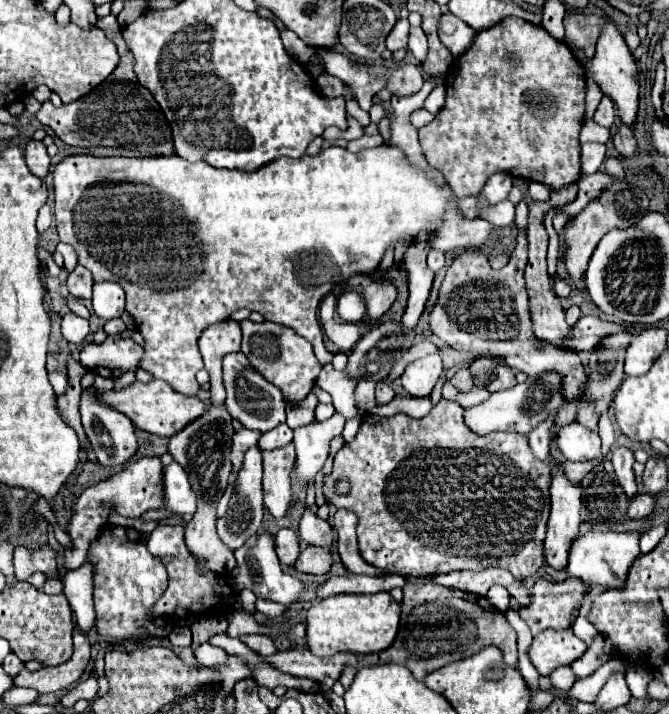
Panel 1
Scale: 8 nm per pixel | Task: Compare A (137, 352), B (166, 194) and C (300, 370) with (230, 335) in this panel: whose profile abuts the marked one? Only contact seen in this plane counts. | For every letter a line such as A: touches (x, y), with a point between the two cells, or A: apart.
A: apart
B: touches (199, 337)
C: touches (241, 335)

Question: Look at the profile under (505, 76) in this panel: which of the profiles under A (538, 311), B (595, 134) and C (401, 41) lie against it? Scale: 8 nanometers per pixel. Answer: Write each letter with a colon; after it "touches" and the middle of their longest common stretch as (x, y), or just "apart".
A: touches (563, 186)
B: touches (579, 132)
C: apart

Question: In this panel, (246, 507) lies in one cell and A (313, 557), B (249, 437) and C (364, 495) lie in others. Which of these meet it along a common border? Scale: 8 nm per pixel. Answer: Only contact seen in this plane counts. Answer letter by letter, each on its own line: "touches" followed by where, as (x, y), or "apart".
A: apart
B: touches (242, 457)
C: apart

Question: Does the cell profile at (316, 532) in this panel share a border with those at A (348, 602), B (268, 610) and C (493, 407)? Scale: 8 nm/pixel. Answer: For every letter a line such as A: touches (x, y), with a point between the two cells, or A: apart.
A: apart
B: apart
C: apart

